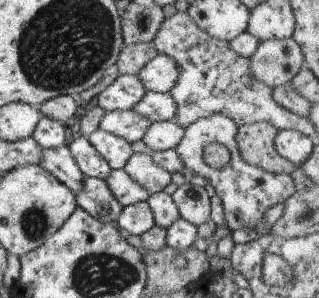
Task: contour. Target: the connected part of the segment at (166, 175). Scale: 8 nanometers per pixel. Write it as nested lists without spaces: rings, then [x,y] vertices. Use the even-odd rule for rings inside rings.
[[[152,151],[134,152],[126,161],[123,169],[149,195],[160,192],[171,181],[171,174],[157,165],[152,158]]]

